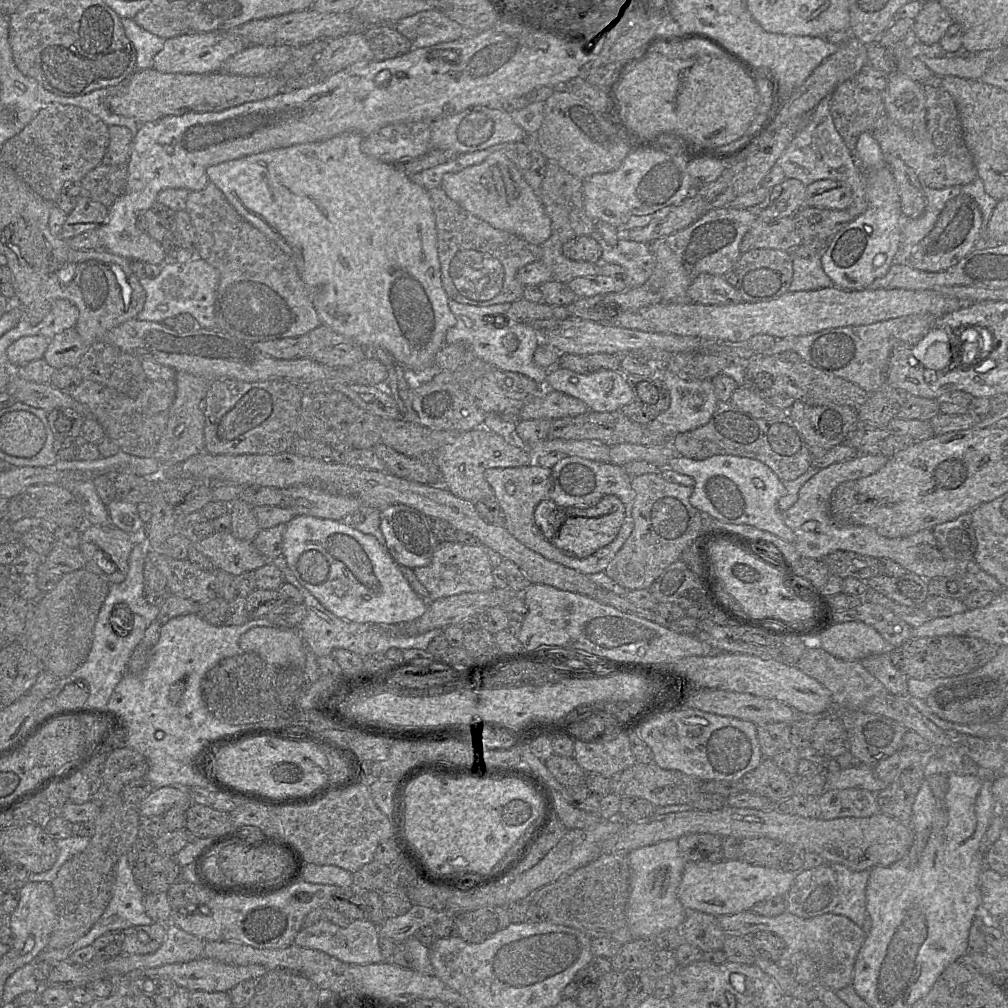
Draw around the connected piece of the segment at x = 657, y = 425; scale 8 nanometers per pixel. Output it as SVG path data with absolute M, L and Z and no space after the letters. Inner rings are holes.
M664 372L662 382L670 394L670 406L646 425L648 430L674 437L679 433L699 428L710 420L718 403L712 380L683 380L671 372Z

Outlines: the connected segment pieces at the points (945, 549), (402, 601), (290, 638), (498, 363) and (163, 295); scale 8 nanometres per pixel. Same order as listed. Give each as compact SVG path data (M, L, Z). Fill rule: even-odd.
M971 513L935 526L932 532L945 557L958 560L975 560L977 539Z
M295 515L286 523L282 555L297 580L327 610L341 619L357 623L406 626L421 617L428 607L428 602L410 587L387 546L382 546L374 536L363 534L343 521Z
M253 627L239 641L243 652L252 652L271 665L295 665L303 670L306 644L297 628Z
M449 299L448 306L456 318L456 323L446 332L445 344L452 344L459 341L468 342L473 347L476 358L491 364L495 369L522 374L534 380L538 385L545 386L548 370L536 365L533 360L534 353L541 343L540 334L526 323L518 323L506 319L506 313L510 305L511 303L502 303L476 307ZM485 317L500 319L504 324L497 326L496 323L488 323L484 319ZM508 334L513 334L518 339L518 348L514 352L509 352L502 343L503 338Z
M196 256L185 263L169 259L163 264L162 271L156 278L145 276L139 279L146 292L146 300L143 310L136 319L161 322L160 320L188 313L196 319L199 327L219 329L215 316L216 291L219 279L218 270L200 257Z

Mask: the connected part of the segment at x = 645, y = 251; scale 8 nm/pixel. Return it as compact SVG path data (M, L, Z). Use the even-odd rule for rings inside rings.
M594 230L590 235L600 246L601 263L617 264L623 269L623 277L627 288L637 288L648 280L654 269L654 255L650 243L641 243L622 237L618 232L618 242L614 246L608 245L601 236Z

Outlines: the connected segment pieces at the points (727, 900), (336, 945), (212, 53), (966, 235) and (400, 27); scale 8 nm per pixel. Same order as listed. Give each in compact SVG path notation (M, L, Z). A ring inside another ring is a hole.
M741 860L720 862L686 862L677 896L687 911L700 911L722 916L751 910L757 903L776 896L785 896L796 873L755 866Z
M319 920L307 928L302 928L296 935L293 943L297 946L322 951L347 964L373 964L384 962L383 955L378 946L378 926L370 920L353 920L346 927L341 927L327 920Z
M188 32L165 39L163 49L153 59L153 69L161 73L203 74L221 71L224 63L234 54L250 46L239 37L226 32Z
M960 193L946 203L934 228L913 249L907 264L926 272L941 272L953 267L975 249L981 237L981 225L982 215L977 202Z
M437 9L420 11L394 23L399 33L408 38L412 48L433 46L464 37L464 28Z

